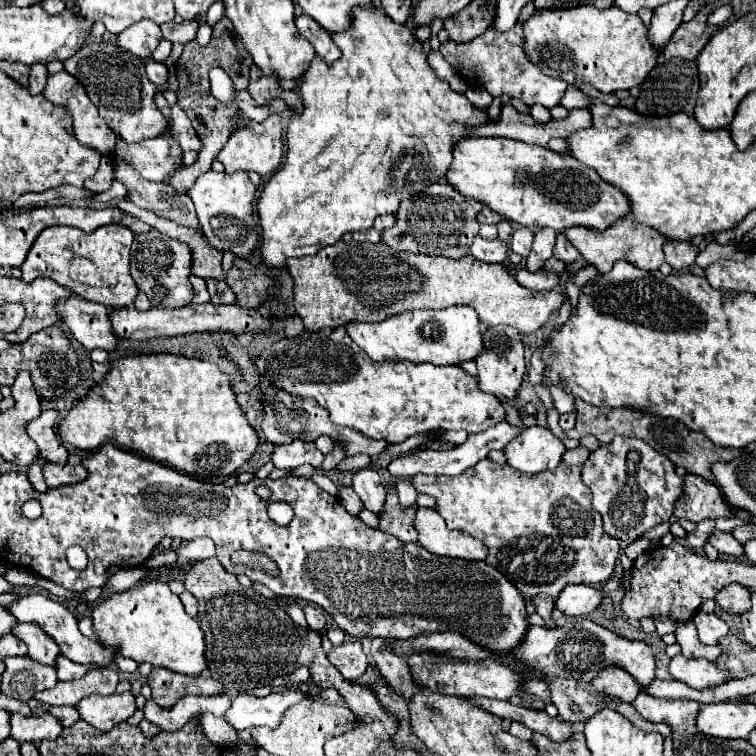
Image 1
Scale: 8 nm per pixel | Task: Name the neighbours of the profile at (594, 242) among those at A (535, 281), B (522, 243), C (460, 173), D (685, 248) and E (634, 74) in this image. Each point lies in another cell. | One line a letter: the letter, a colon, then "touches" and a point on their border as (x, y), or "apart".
A: apart
B: apart
C: touches (594, 228)
D: touches (663, 251)
E: apart

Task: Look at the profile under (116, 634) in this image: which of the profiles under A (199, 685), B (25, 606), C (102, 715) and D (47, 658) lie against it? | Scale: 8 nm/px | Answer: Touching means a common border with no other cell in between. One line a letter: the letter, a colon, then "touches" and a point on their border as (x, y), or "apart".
A: touches (180, 672)
B: touches (112, 646)
C: apart
D: apart

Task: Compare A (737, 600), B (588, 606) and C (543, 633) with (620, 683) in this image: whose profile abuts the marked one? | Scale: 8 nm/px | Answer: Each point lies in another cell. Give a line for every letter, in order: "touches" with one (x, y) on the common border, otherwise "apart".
A: apart
B: apart
C: touches (623, 670)

